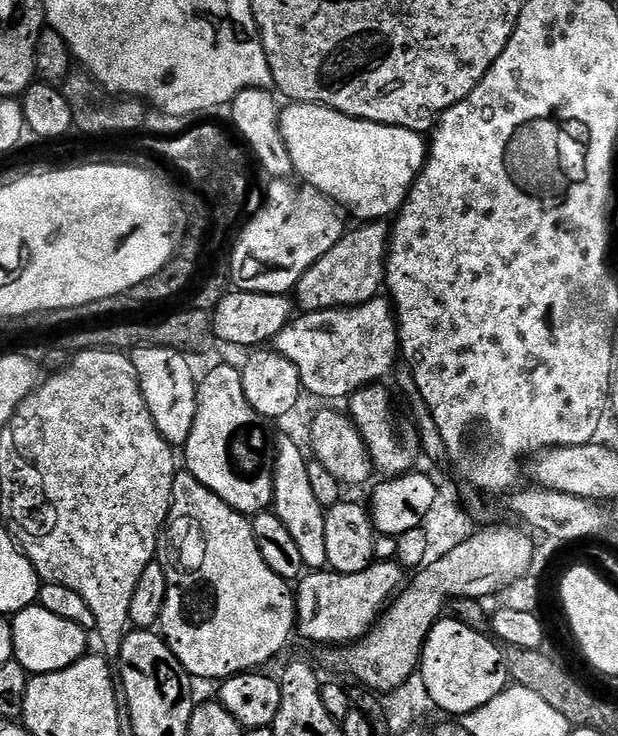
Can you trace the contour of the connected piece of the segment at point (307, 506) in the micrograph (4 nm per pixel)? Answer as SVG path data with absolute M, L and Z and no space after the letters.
M281 435L275 441L276 461L274 462L274 494L272 508L276 517L286 526L286 531L294 538L300 551L305 569L324 570L328 568L326 558L326 518L322 502L314 495L310 486L309 457L305 449L298 447L290 438Z

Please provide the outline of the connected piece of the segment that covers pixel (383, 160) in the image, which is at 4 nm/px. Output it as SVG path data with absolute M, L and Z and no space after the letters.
M292 102L281 107L280 129L295 175L300 175L307 187L326 194L356 222L384 222L395 217L428 161L429 141L421 133L359 120L321 104Z

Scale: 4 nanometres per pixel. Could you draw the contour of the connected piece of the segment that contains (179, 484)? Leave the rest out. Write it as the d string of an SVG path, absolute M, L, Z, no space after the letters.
M186 470L177 471L172 491L168 522L160 534L156 560L168 579L166 606L158 625L168 648L178 658L189 677L223 682L239 672L263 669L288 644L296 628L294 588L270 566L266 566L254 542L249 517L236 512L218 494L214 494L198 478Z

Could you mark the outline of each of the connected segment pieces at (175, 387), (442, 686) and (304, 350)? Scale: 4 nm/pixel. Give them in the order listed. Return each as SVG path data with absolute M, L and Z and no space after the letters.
M134 348L130 352L132 365L140 383L142 394L146 398L146 406L154 418L154 426L173 446L183 446L190 438L190 430L194 430L194 414L196 413L197 373L192 373L192 364L187 355L173 348Z
M441 618L428 631L428 637L424 643L424 648L420 651L420 665L418 674L426 682L426 690L430 690L430 698L437 709L449 712L449 717L463 718L474 710L486 706L498 694L502 694L504 689L509 687L510 679L508 668L504 662L504 653L501 645L497 643L491 635L483 631L472 630L462 621L455 618Z
M377 298L360 304L357 308L331 308L321 312L297 315L289 320L284 329L278 333L274 348L286 358L290 358L294 366L298 366L300 386L304 392L321 395L328 402L334 402L334 400L342 398L344 400L353 396L360 388L383 381L383 376L397 367L400 329L396 327L396 313L393 305L387 299Z

